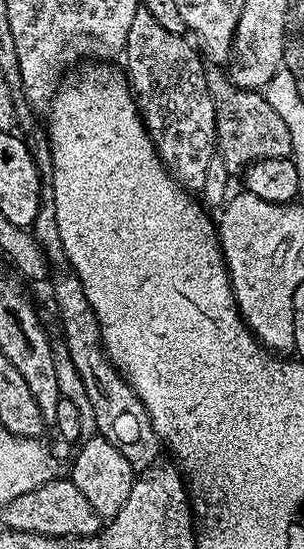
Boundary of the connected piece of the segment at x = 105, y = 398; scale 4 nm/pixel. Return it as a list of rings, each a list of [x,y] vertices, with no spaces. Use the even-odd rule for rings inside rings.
[[[26,104],[19,105],[16,110],[20,119],[22,130],[26,140],[28,152],[32,152],[32,160],[36,160],[36,168],[43,181],[40,192],[40,210],[36,212],[36,220],[32,227],[32,233],[42,253],[46,256],[46,263],[50,266],[52,283],[54,282],[54,306],[58,309],[58,322],[62,325],[61,341],[65,343],[68,356],[76,366],[76,372],[82,377],[84,389],[91,400],[95,420],[93,429],[112,444],[132,464],[135,472],[145,472],[159,461],[158,450],[160,443],[152,420],[134,389],[126,382],[126,378],[110,362],[106,355],[106,349],[102,347],[102,333],[96,320],[96,314],[92,312],[92,304],[88,304],[88,296],[84,296],[84,284],[76,276],[76,272],[70,267],[68,256],[64,252],[64,244],[60,240],[60,228],[56,224],[56,196],[54,195],[54,183],[50,181],[54,177],[52,168],[52,156],[50,155],[50,139],[47,131],[38,126],[33,126],[35,115],[31,107]]]

